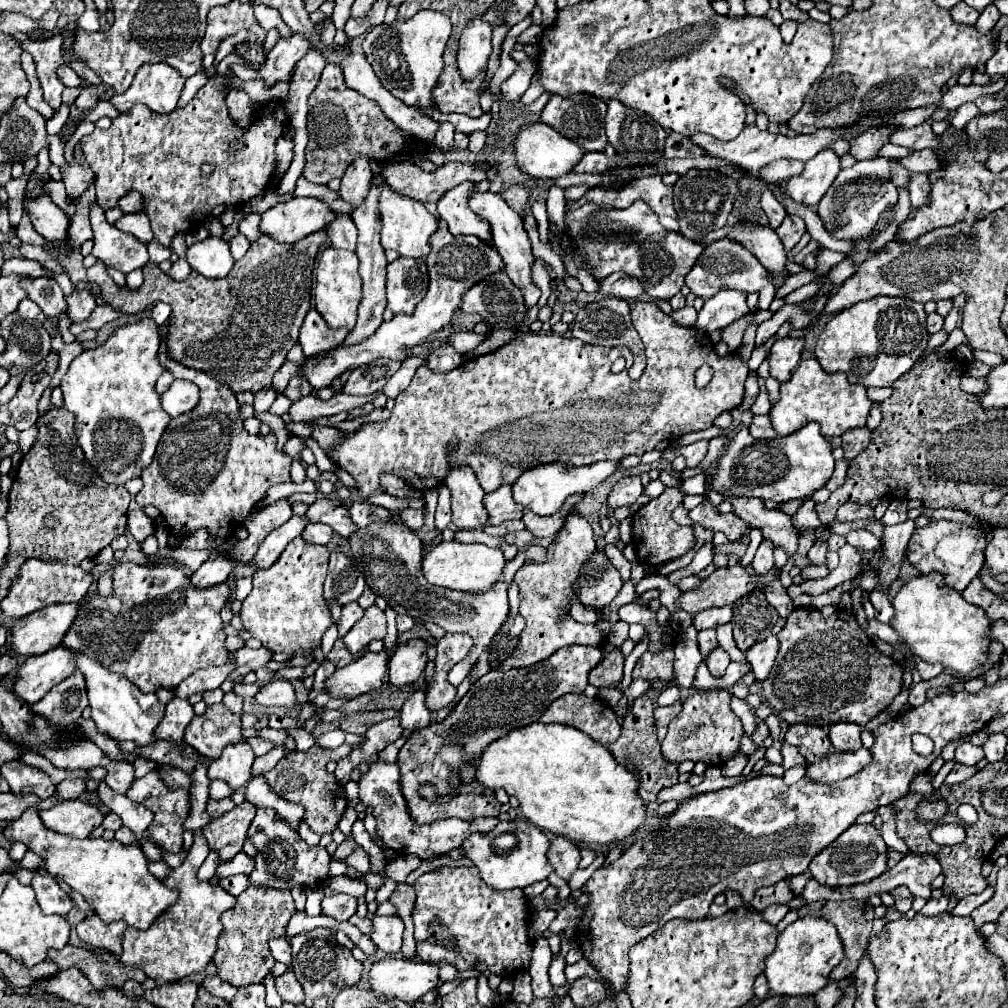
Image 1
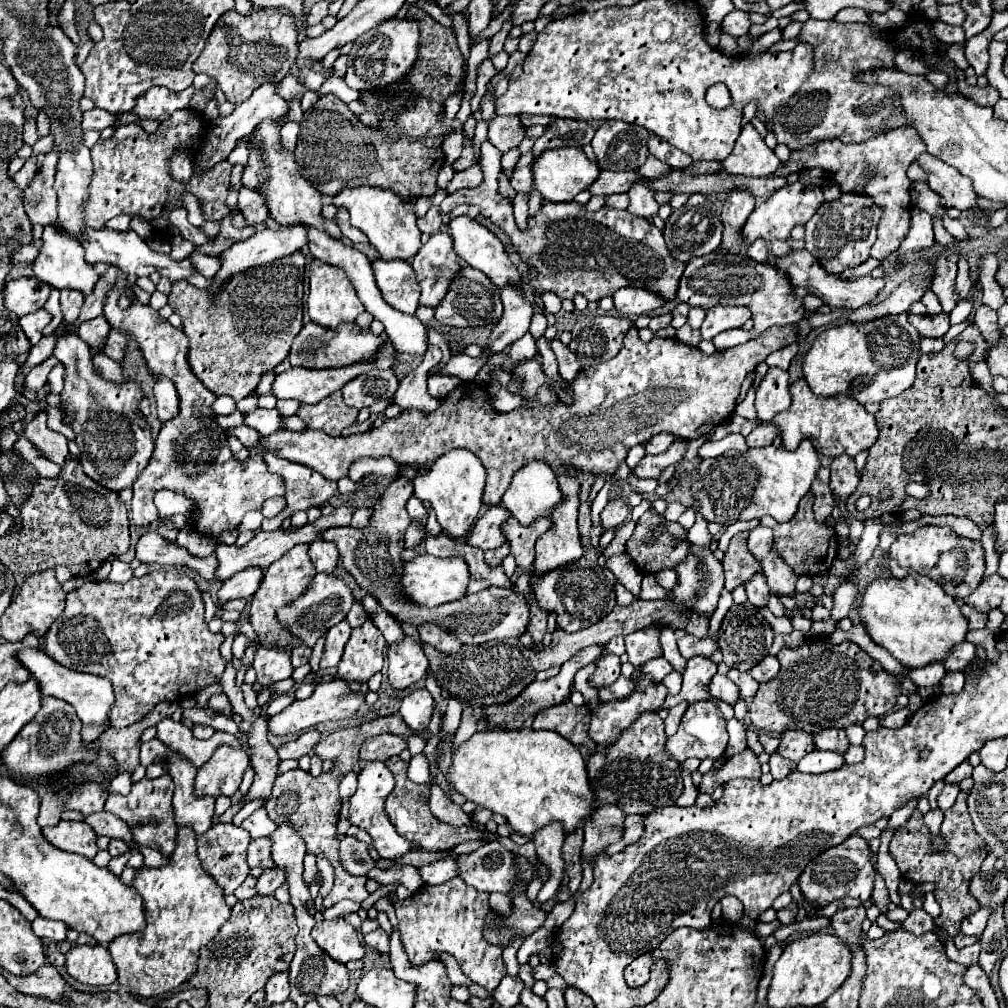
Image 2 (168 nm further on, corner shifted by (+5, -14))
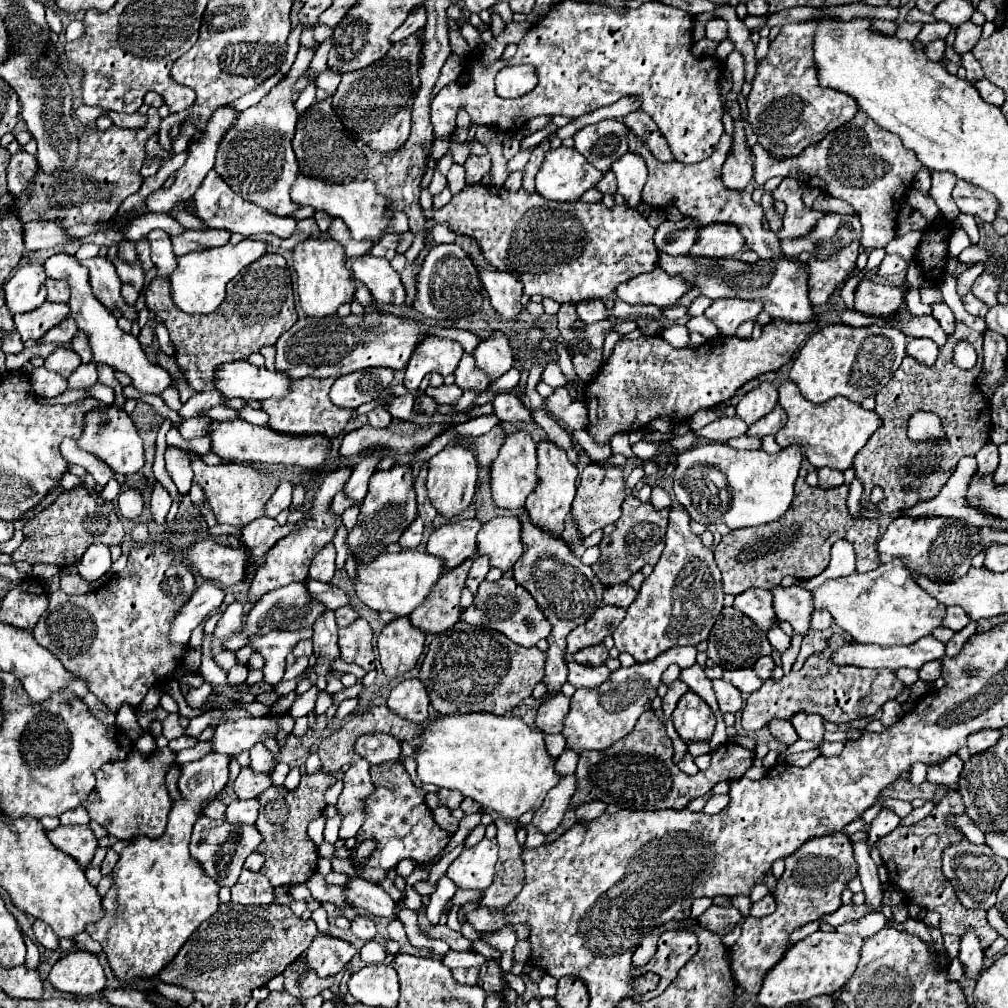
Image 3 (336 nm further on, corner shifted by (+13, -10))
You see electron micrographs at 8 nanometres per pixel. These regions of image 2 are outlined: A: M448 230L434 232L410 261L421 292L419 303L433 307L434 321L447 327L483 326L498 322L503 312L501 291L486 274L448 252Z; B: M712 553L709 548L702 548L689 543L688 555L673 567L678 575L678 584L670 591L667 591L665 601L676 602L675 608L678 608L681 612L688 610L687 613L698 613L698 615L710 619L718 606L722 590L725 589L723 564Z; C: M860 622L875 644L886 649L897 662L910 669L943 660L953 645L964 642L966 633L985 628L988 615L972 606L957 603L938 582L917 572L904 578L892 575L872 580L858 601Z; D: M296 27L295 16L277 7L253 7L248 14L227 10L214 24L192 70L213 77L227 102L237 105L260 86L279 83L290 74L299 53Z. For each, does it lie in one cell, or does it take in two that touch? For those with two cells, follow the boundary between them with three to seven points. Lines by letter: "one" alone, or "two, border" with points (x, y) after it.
A: two, border (459, 259), (459, 270), (449, 282), (443, 298), (433, 307)
B: one
C: two, border (961, 604), (960, 610), (969, 629)
D: one

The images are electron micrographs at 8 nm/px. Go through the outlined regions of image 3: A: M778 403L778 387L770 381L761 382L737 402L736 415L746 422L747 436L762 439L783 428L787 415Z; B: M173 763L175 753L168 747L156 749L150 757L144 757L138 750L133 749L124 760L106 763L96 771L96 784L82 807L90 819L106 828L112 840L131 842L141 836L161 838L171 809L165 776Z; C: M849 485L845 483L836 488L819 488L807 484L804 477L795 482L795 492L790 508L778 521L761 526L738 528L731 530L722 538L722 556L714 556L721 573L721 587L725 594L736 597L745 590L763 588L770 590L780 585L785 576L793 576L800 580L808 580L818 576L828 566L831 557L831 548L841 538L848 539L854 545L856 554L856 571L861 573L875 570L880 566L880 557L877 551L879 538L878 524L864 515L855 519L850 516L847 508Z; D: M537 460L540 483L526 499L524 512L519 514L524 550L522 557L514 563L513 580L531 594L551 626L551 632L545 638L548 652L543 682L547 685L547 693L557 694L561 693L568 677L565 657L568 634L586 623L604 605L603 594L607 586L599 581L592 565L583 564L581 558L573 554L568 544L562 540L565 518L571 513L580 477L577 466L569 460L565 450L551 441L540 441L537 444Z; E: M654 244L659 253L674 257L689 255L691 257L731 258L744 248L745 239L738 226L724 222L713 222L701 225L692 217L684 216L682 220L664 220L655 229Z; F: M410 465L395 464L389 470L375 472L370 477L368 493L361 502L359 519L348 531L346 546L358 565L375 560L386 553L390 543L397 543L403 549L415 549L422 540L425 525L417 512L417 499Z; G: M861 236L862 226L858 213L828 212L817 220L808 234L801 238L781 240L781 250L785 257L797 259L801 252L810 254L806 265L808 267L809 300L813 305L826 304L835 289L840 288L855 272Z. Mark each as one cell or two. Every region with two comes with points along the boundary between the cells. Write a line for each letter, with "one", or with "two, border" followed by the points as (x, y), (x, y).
A: two, border (777, 403), (763, 415), (748, 427)
B: one
C: one
D: two, border (524, 512), (542, 530), (561, 537)
E: two, border (705, 225), (689, 248), (688, 254)
F: two, border (418, 517), (405, 528), (397, 542)
G: one

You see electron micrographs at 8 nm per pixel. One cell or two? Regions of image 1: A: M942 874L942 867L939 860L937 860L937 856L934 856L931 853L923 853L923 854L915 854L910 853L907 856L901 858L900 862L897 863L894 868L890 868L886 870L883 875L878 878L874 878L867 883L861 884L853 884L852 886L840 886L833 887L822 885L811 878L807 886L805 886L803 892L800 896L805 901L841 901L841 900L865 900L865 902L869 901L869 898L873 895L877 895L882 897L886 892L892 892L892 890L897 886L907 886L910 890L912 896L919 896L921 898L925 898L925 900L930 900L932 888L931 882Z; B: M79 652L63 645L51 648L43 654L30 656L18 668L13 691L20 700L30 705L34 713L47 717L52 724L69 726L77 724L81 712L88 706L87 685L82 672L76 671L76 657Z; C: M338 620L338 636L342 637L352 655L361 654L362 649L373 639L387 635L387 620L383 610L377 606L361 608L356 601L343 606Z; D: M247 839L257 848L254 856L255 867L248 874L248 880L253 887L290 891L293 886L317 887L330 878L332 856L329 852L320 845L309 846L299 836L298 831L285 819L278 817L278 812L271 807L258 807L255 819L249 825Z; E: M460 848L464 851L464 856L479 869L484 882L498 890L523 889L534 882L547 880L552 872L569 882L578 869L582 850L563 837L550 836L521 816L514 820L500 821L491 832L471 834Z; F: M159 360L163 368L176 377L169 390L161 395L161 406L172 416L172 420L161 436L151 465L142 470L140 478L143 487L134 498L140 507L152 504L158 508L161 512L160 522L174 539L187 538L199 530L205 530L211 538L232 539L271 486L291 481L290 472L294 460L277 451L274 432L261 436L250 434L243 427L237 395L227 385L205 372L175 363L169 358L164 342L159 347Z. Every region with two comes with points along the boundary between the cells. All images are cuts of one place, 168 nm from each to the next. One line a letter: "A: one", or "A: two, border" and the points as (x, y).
A: one
B: two, border (75, 670), (71, 675), (53, 685), (39, 699), (29, 704)
C: two, border (365, 609), (361, 617), (341, 636)
D: one
E: two, border (551, 836), (546, 856), (554, 871)
F: two, border (176, 378), (188, 379), (194, 383), (198, 387), (199, 401), (193, 409), (172, 418)

